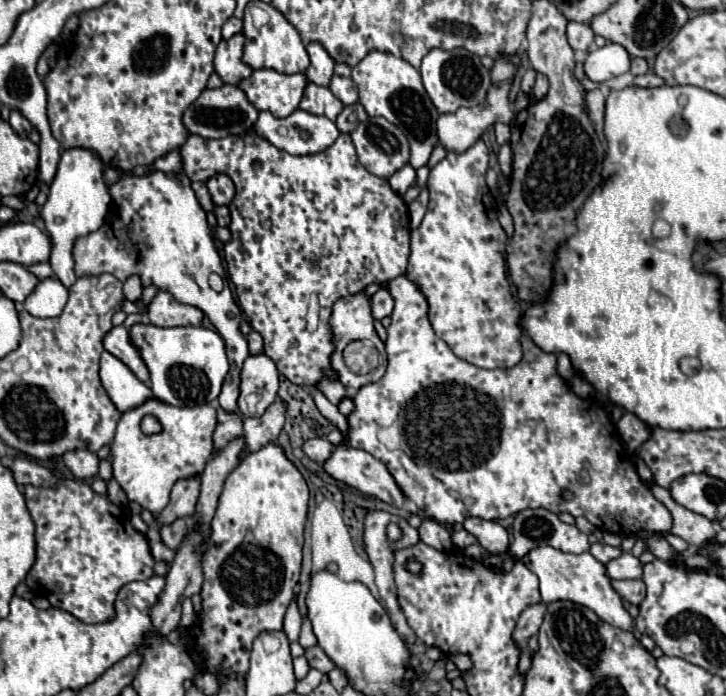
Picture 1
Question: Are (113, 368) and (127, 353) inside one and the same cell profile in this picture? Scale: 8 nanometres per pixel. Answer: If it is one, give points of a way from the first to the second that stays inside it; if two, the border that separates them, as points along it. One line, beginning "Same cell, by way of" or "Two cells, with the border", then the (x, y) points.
Two cells, with the border (105, 350), (109, 354), (115, 355), (116, 359), (120, 359), (140, 381), (149, 384)

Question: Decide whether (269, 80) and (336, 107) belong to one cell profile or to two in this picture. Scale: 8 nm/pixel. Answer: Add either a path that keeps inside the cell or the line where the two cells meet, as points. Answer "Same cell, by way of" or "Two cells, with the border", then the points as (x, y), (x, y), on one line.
Two cells, with the border (299, 108), (298, 105), (302, 100), (304, 89), (306, 88), (308, 81)

